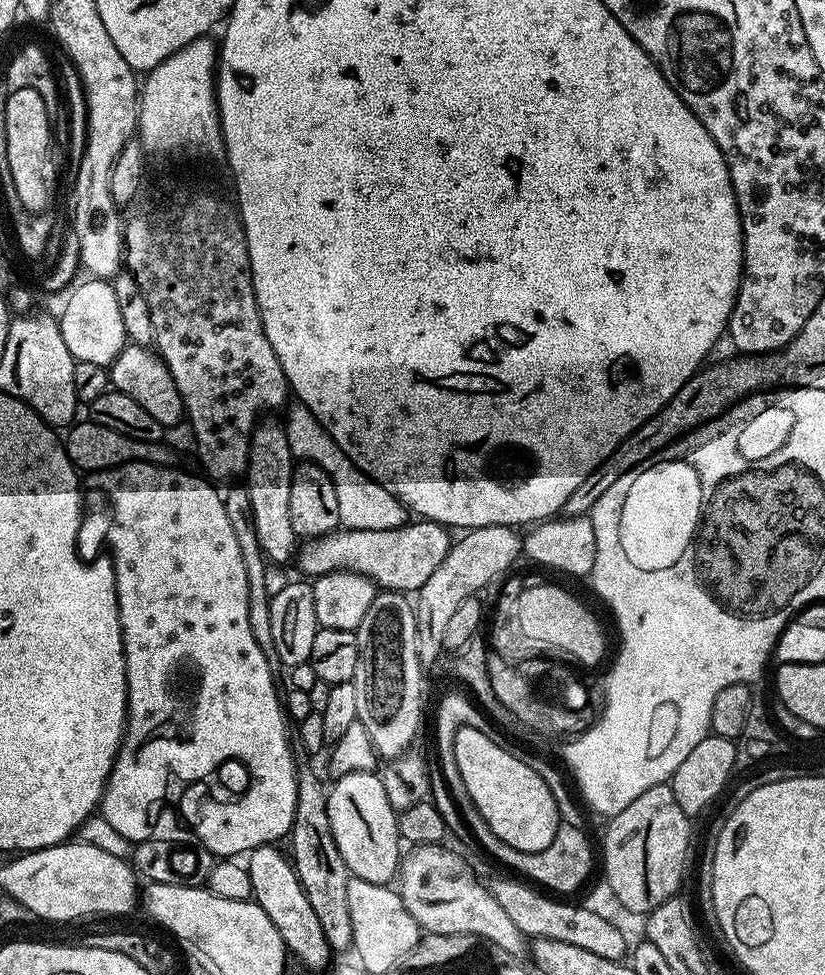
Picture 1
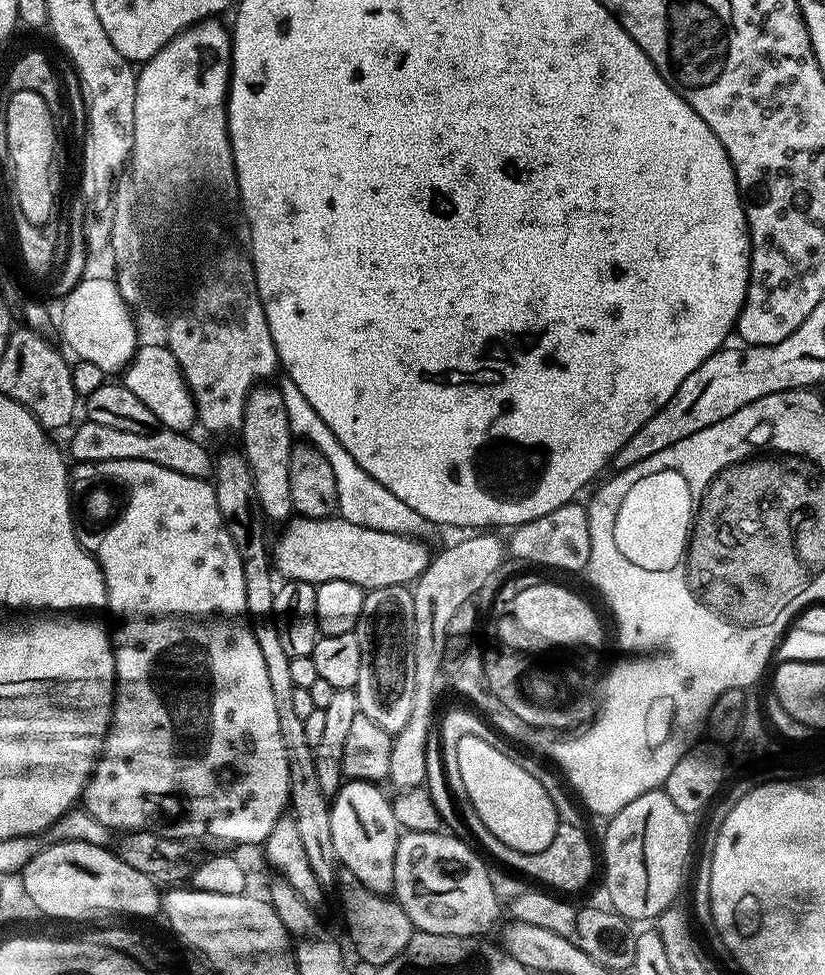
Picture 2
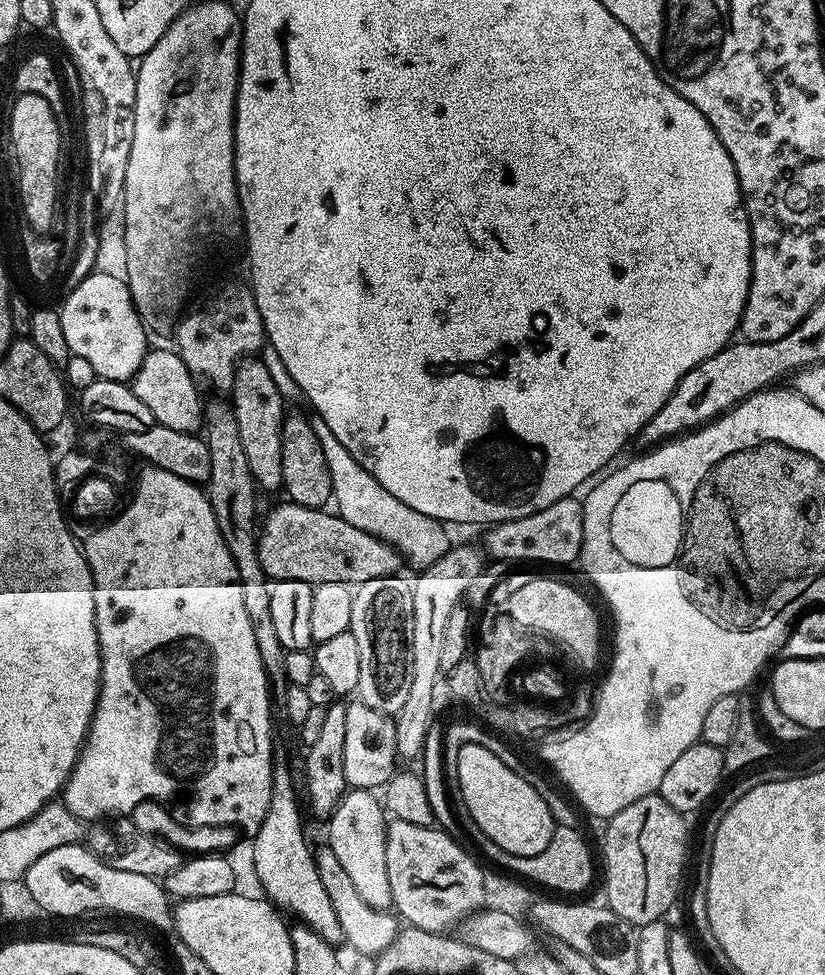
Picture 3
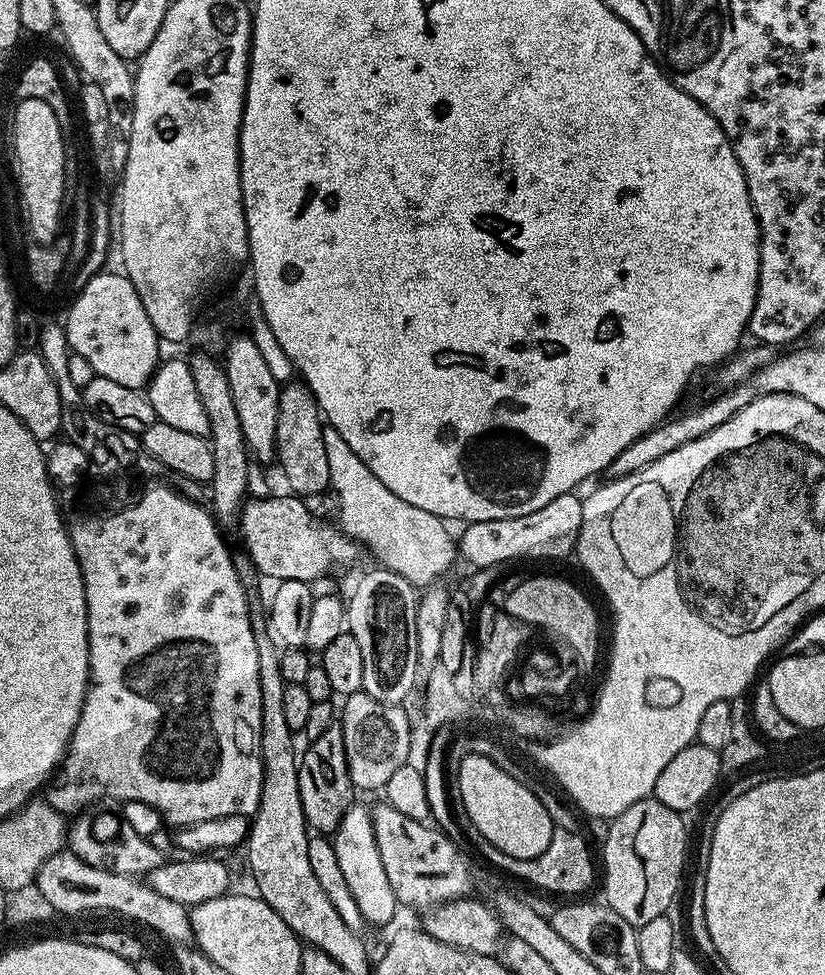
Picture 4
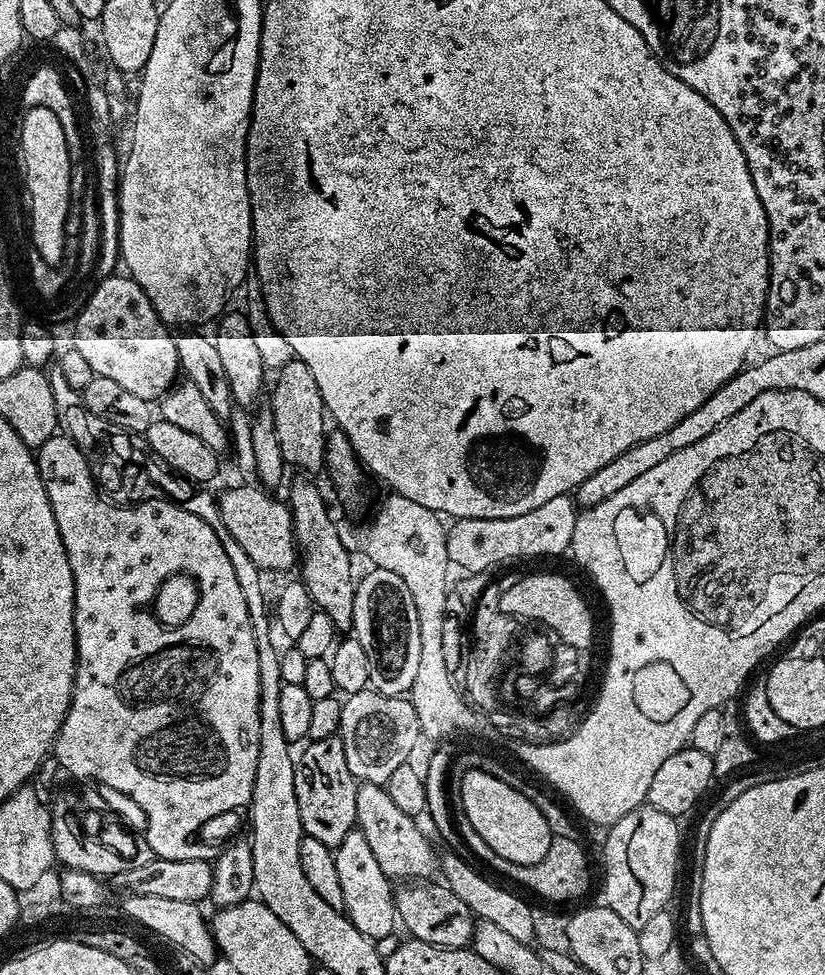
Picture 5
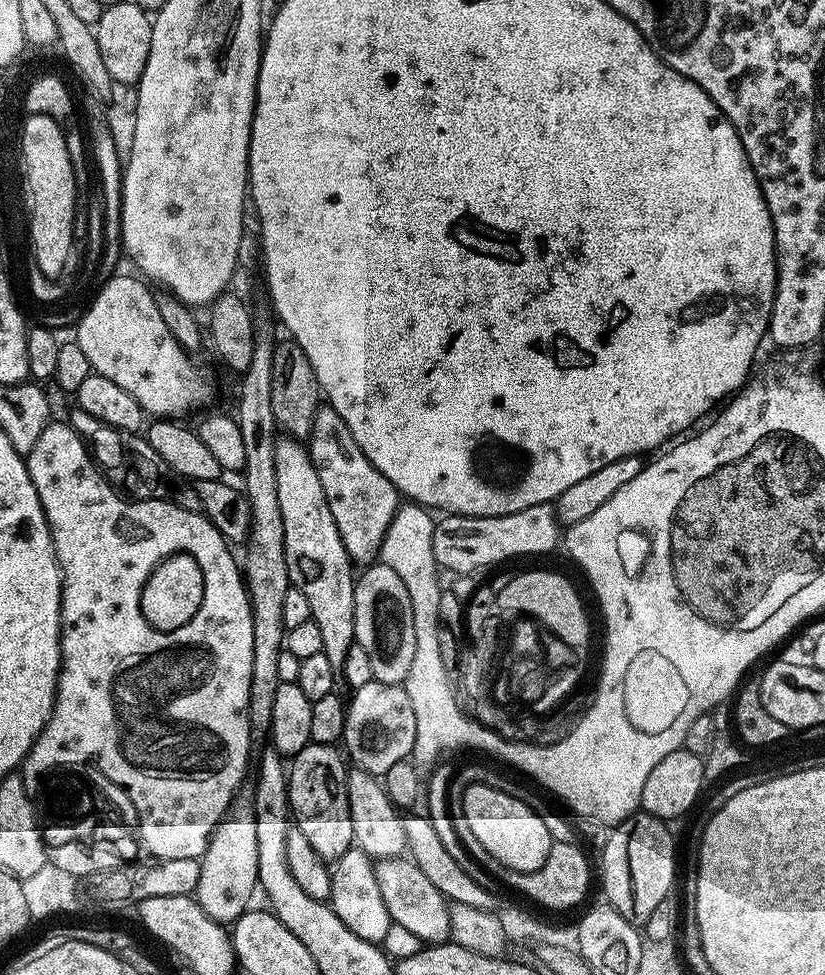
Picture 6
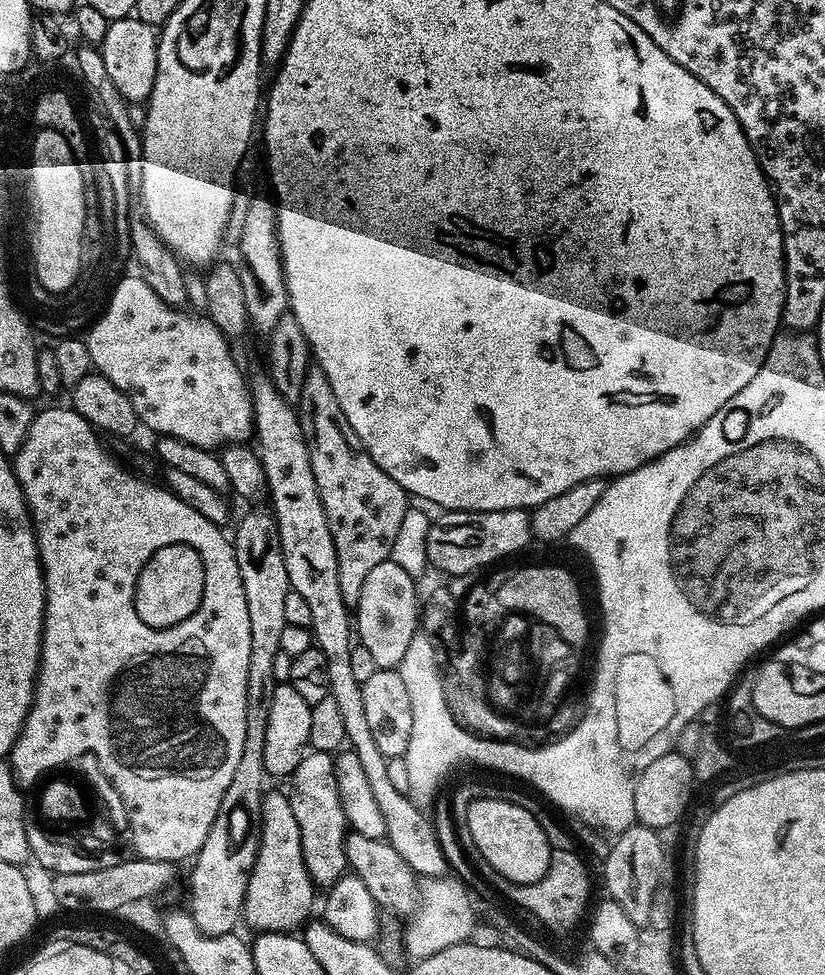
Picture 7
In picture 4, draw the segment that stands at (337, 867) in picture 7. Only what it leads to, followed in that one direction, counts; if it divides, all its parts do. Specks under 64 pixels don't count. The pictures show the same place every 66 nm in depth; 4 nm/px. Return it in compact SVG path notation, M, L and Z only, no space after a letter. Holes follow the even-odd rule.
M333 722L318 738L314 738L307 745L309 748L303 749L299 757L298 774L298 794L302 798L302 810L304 811L304 820L308 823L309 829L316 834L335 833L336 827L342 822L346 810L351 808L354 803L354 789L352 779L346 766L346 746L344 745L344 735L340 729L339 723Z

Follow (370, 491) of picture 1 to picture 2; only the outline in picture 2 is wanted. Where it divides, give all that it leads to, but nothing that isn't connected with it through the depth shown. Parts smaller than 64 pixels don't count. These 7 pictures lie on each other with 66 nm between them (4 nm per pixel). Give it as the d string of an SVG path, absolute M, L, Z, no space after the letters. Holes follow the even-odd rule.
M287 374L281 375L278 387L282 394L282 402L286 405L286 418L290 418L290 430L293 437L303 438L307 443L313 444L322 454L322 458L326 458L326 462L330 462L330 470L334 470L334 482L338 486L336 507L340 517L367 528L397 532L403 536L427 537L426 534L430 531L428 520L422 518L422 514L418 514L418 510L410 510L410 506L406 506L406 502L402 502L402 498L394 498L394 494L390 494L390 490L386 490L386 486L382 486L382 482L378 482L370 474L366 474L366 470L362 470L362 466L358 466L358 462L354 462L354 458L350 458L346 446L342 446L342 442L338 442L338 438L334 438L330 426L326 426L326 422L322 422L318 410L314 410L314 406L310 406L310 402L306 402L306 394L302 394L302 390L298 390L298 386L294 386L294 382Z

